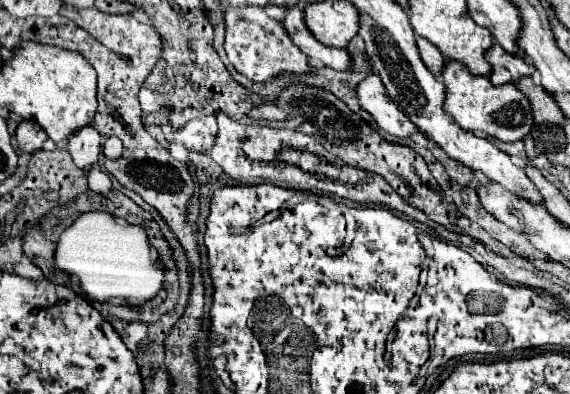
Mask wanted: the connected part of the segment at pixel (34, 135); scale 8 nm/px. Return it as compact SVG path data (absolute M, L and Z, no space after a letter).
M22 120L16 128L16 144L24 152L36 152L48 140L46 132L32 120Z

